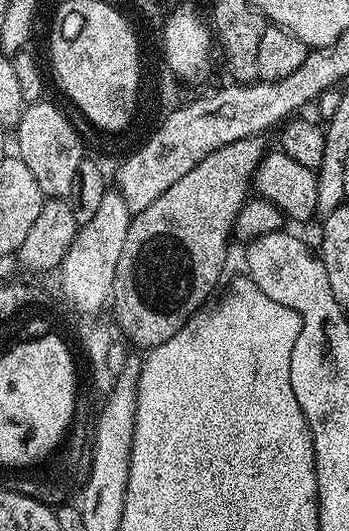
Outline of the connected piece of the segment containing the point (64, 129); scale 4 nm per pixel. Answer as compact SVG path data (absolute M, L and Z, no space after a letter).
M38 101L26 106L18 121L16 154L31 169L35 181L39 181L42 196L51 199L64 199L69 196L79 173L79 165L86 158L87 151L81 148L81 139L73 128L73 123L53 103Z

